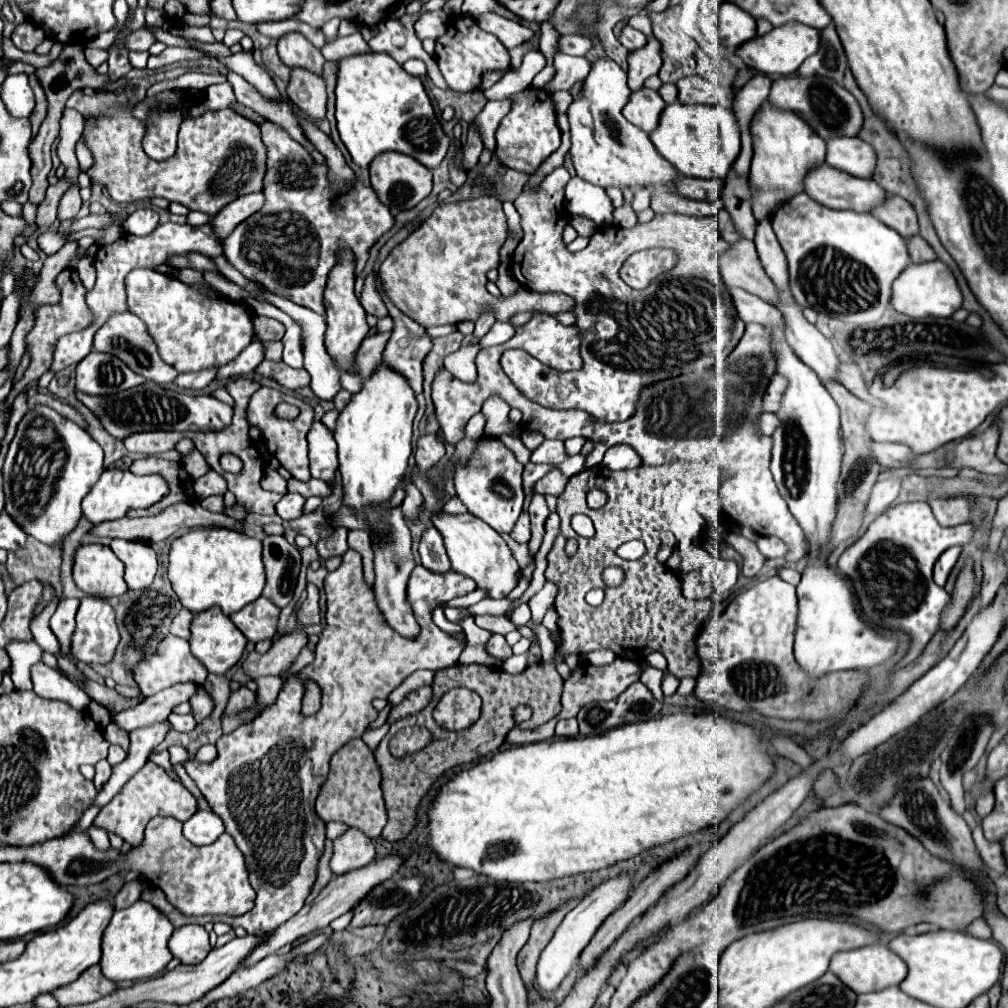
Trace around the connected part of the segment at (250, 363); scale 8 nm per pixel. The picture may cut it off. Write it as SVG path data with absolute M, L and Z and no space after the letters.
M254 340L252 346L248 346L248 350L244 350L238 358L228 362L228 366L218 368L216 380L230 380L230 378L240 378L244 374L250 374L262 360L264 360L262 342Z

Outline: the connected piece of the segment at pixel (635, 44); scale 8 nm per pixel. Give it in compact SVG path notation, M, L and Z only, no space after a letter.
M624 26L622 36L620 36L620 44L628 50L638 50L646 44L646 36L640 30L634 30L632 26Z

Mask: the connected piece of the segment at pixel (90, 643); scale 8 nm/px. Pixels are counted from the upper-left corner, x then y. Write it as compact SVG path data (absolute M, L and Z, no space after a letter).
M82 598L70 642L72 656L84 664L108 664L114 658L118 642L120 632L114 608L102 598Z

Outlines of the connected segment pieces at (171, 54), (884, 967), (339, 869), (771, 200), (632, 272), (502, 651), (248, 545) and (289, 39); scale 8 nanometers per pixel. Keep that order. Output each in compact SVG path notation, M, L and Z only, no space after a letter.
M170 46L170 48L166 48L162 54L150 56L148 68L150 68L150 70L156 70L156 68L162 68L162 66L168 66L168 64L174 64L174 62L200 60L200 58L212 58L212 56L206 54L206 52L200 50L200 48L194 48L194 46Z
M870 944L870 946L856 948L856 950L834 954L832 962L830 962L830 972L834 972L848 988L856 990L858 994L864 994L864 992L876 992L876 990L884 990L888 986L900 984L908 974L908 966L888 946Z
M348 828L342 836L334 840L334 854L330 860L330 868L334 874L344 874L348 870L356 870L368 866L376 858L376 848L372 838L356 828Z
M764 102L768 110L764 110L764 118L756 122L756 126L750 124L752 142L754 142L754 158L750 168L750 188L752 188L752 210L754 218L762 220L776 212L780 206L778 196L794 198L796 194L804 192L804 178L810 170L824 164L826 158L826 144L824 140L810 130L810 126L792 112L780 112L772 110L768 102Z
M650 248L632 254L620 268L620 278L632 288L644 288L652 278L670 270L676 264L676 254L664 248Z
M492 634L490 642L486 644L486 650L488 650L488 654L492 654L492 656L496 656L500 660L506 660L508 656L512 656L512 650L506 644L506 638L502 634Z
M226 528L188 530L172 542L168 578L182 606L192 614L220 606L230 616L262 596L266 586L262 542Z
M286 34L278 40L278 54L284 64L290 68L302 68L316 76L322 76L324 70L324 56L320 50L306 40L302 34Z

